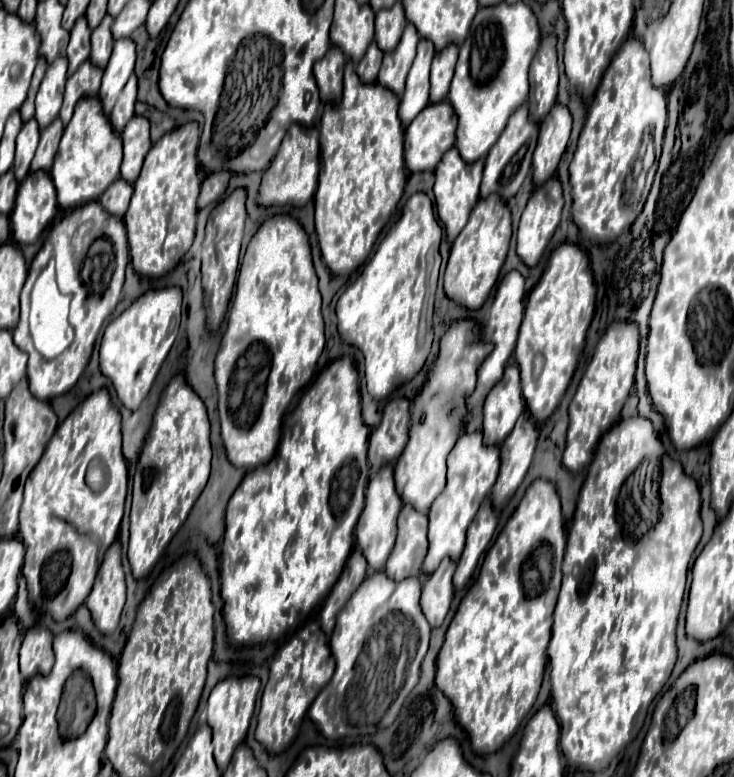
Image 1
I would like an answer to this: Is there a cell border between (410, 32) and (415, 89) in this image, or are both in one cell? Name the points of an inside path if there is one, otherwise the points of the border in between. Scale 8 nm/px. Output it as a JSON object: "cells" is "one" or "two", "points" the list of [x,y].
{"cells":"two","points":[[401,97],[405,90],[405,81],[408,72],[410,71],[414,58],[417,54],[418,42],[421,40],[421,38]]}

